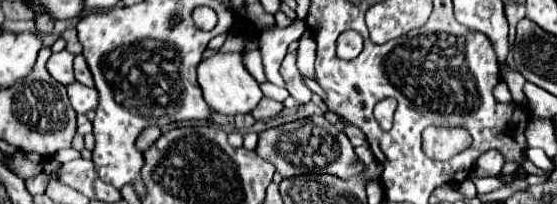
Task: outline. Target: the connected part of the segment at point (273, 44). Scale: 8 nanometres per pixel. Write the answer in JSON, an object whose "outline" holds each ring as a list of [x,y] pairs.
{"outline":[[[295,19],[285,29],[281,29],[277,25],[267,27],[267,29],[259,29],[259,49],[263,55],[265,73],[267,73],[267,77],[271,77],[271,83],[283,85],[283,79],[279,75],[279,65],[287,53],[289,43],[297,41],[305,33],[305,29],[307,29],[305,21],[301,21],[301,19]]]}

